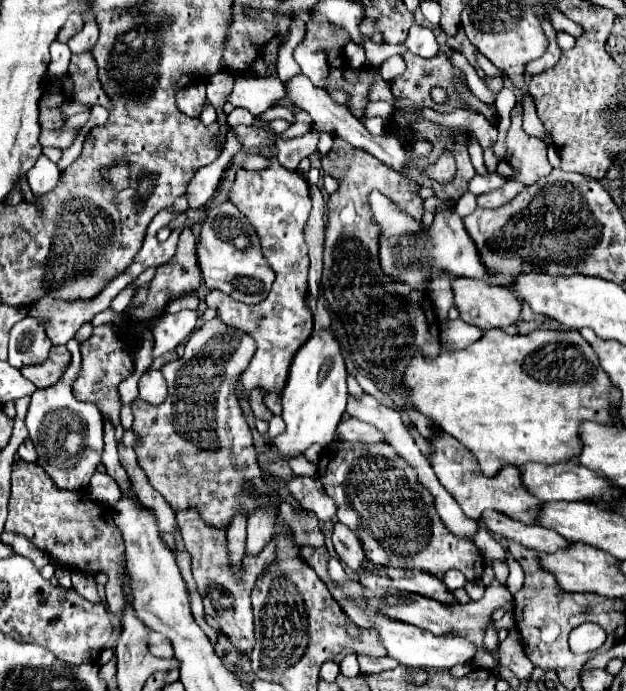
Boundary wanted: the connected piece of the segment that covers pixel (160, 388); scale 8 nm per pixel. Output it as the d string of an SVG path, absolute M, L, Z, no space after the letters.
M146 370L138 382L138 398L144 400L146 404L150 406L160 406L164 400L166 400L166 394L168 394L168 386L166 386L166 380L162 376L160 370Z

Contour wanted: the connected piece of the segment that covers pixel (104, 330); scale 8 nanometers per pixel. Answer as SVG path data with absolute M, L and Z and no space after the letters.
M98 326L94 328L92 336L80 344L82 354L82 368L78 378L72 384L72 392L76 400L90 400L94 402L106 420L110 420L114 426L120 426L120 396L118 396L118 384L126 380L134 372L132 354L134 350L128 348L126 336L118 336L118 332L112 326Z

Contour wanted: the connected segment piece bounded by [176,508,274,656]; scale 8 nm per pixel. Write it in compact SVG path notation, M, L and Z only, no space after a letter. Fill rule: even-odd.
M188 508L184 512L176 512L176 520L178 520L180 532L182 532L186 550L192 556L192 572L194 572L194 580L198 584L198 590L202 594L206 614L212 616L220 624L222 634L234 644L236 652L242 654L242 656L248 656L254 648L254 624L252 624L250 590L252 590L252 584L256 582L258 574L264 572L264 568L274 558L274 540L264 548L264 552L260 552L260 556L254 556L252 560L248 560L248 556L244 556L244 562L242 562L244 576L242 576L242 580L234 580L234 576L230 572L230 566L228 566L226 532L210 528L208 524L204 524L194 508L192 510Z

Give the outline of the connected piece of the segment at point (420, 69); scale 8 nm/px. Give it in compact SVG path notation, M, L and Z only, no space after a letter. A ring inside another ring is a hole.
M438 50L438 54L436 54L434 58L420 58L420 56L416 56L416 54L404 52L402 58L404 58L404 62L406 62L406 70L404 70L404 74L396 76L396 78L390 82L390 90L392 90L394 98L410 100L416 110L422 110L422 108L432 108L432 110L438 110L438 112L452 112L452 110L458 110L458 108L472 110L468 104L464 104L464 102L458 98L456 90L452 88L454 80L466 82L466 74L464 74L460 68L452 66L452 62L450 62L450 58L446 56L446 52ZM434 86L442 86L442 88L448 90L448 96L450 96L450 102L448 102L448 104L438 106L438 104L432 102L432 98L430 98L430 88L434 88Z

